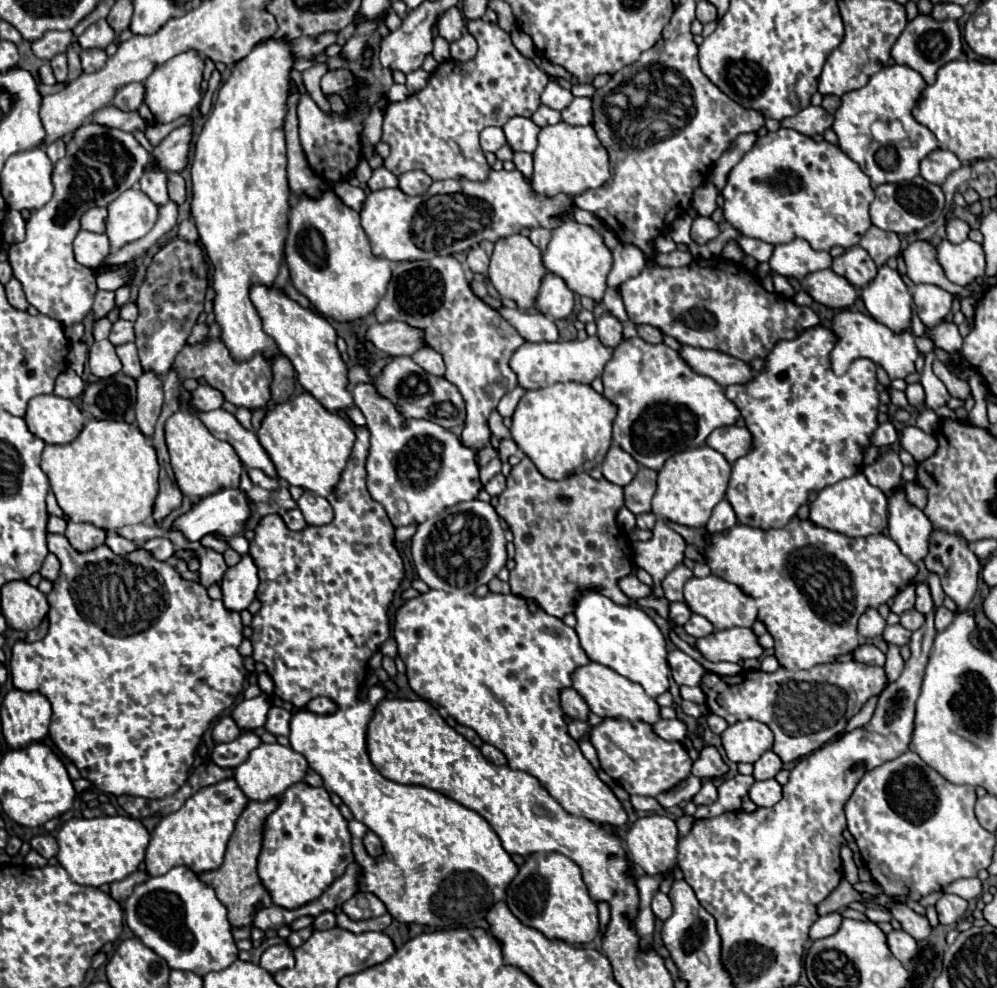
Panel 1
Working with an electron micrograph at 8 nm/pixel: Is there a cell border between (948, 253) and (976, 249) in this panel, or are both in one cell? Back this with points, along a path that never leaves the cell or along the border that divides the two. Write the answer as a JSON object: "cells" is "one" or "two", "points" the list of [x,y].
{"cells":"one","points":[[962,254]]}

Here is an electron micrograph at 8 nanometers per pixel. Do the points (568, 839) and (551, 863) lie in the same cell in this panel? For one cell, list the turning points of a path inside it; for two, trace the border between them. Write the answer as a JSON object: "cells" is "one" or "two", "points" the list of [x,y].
{"cells":"two","points":[[525,857],[529,857],[534,853],[558,852],[559,854],[564,854],[581,868],[583,880],[587,884],[589,894],[597,903]]}

